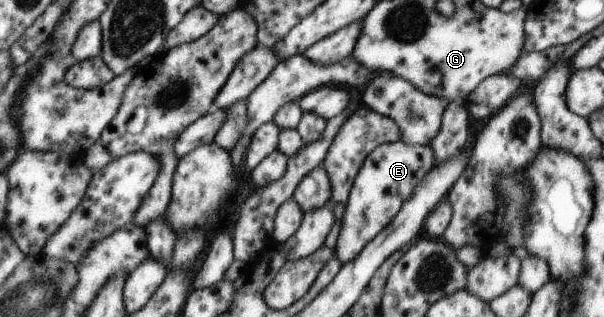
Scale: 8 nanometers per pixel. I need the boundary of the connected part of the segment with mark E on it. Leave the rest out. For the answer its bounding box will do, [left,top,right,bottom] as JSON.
[335,140,434,265]

